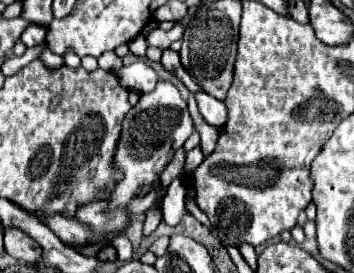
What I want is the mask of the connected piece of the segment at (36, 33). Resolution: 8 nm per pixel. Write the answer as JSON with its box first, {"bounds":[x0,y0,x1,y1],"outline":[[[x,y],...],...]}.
{"bounds":[20,24,46,48],"outline":[[[32,24],[32,26],[26,28],[26,32],[22,34],[20,40],[30,48],[30,46],[38,46],[38,44],[42,44],[42,42],[44,42],[44,36],[46,36],[46,30],[44,30],[42,26]]]}

